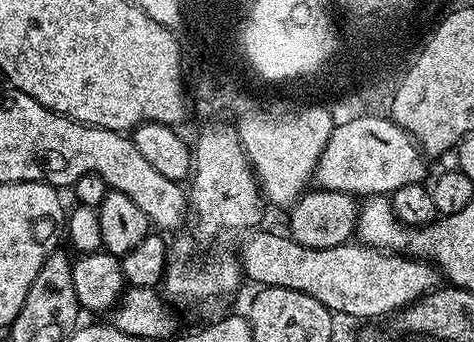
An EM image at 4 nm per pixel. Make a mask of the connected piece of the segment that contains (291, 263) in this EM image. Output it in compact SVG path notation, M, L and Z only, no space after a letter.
M264 230L240 243L239 257L244 277L258 282L256 285L261 288L291 288L315 296L319 304L337 316L346 314L349 318L361 318L359 320L381 320L379 318L384 314L396 315L398 310L436 290L439 285L436 265L420 258L378 250L357 240L335 248L307 248L284 233L272 234Z

